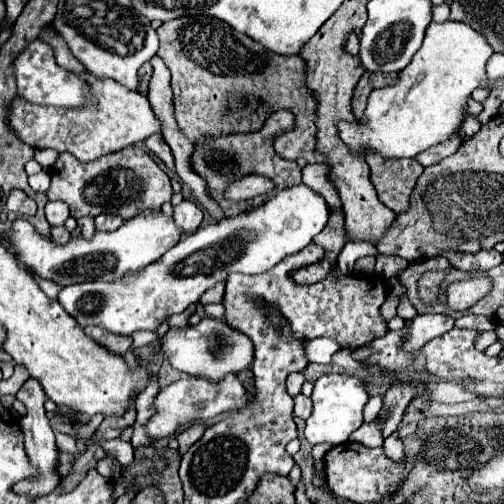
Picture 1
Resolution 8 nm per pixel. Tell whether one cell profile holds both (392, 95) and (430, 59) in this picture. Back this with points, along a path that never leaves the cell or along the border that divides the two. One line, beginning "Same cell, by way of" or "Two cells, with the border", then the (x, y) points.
Same cell, by way of (392, 93), (407, 82)

